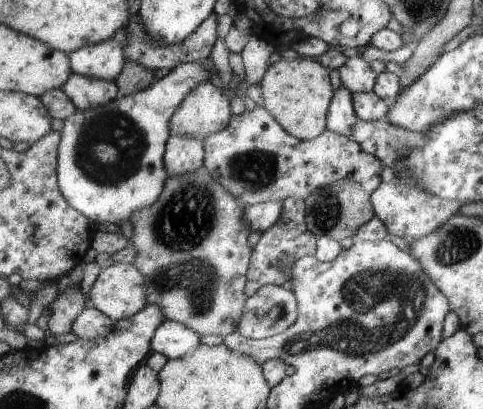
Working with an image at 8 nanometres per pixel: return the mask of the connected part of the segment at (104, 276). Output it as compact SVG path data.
M117 262L99 274L91 288L89 304L115 322L138 314L149 305L146 276L135 264Z

